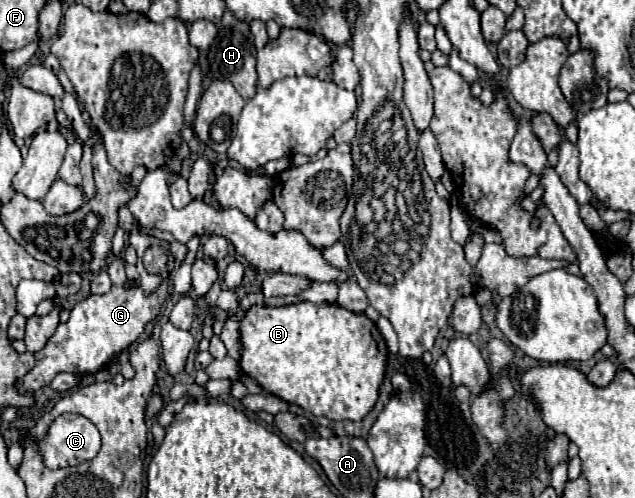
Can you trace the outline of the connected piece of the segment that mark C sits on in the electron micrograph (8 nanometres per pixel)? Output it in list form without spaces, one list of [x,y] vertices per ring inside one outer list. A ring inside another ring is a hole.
[[[81,414],[57,416],[47,434],[37,440],[37,452],[47,468],[67,468],[97,456],[101,436],[97,426]]]

